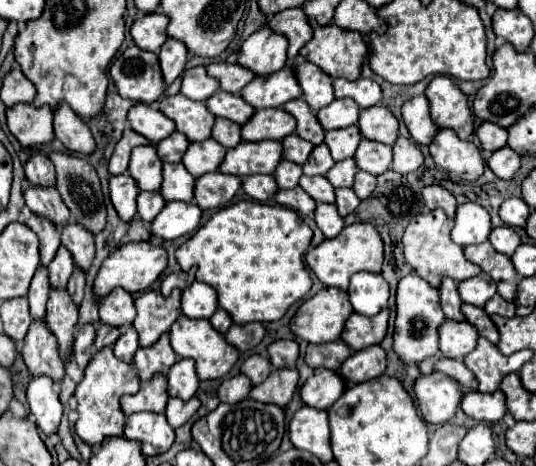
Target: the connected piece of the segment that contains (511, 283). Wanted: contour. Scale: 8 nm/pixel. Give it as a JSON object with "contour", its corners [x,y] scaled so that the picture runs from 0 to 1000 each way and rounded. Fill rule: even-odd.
{"contour":[[[914,519],[873,528],[873,532],[866,532],[866,545],[881,567],[896,571],[925,605],[929,627],[940,644],[948,644],[948,648],[959,644],[970,592],[963,588],[955,558],[948,549],[925,541]]]}

